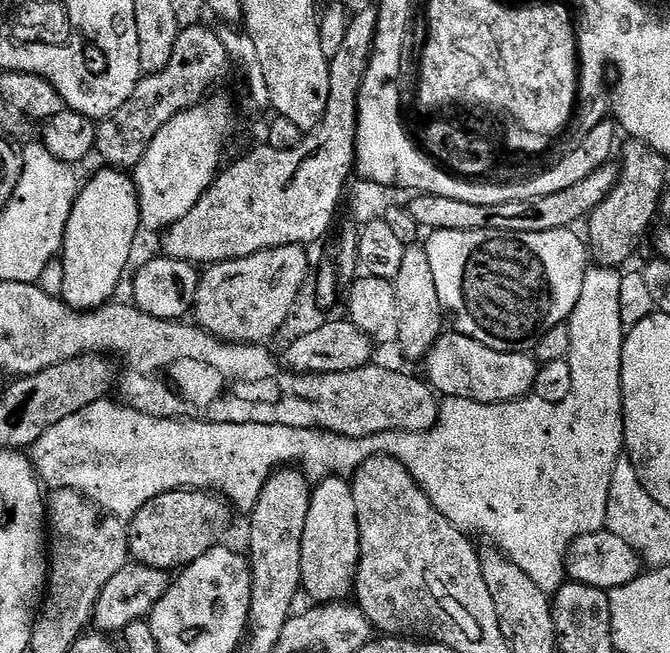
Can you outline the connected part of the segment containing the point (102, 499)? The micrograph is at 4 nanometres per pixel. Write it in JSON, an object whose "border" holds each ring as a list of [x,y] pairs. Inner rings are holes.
{"border":[[[111,400],[91,403],[38,438],[32,447],[32,462],[39,471],[45,471],[45,478],[60,478],[72,492],[103,505],[109,514],[123,520],[162,494],[198,490],[198,480],[192,480],[182,458],[182,450],[186,454],[182,430],[176,434],[170,420],[147,416]]]}

